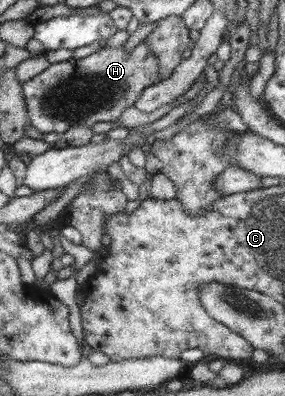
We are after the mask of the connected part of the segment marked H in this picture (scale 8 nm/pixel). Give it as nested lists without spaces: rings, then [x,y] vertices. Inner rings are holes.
[[[145,41],[140,42],[130,51],[120,47],[103,47],[88,57],[77,59],[72,57],[67,61],[50,64],[41,74],[35,75],[27,82],[22,83],[27,110],[29,110],[29,121],[41,132],[67,132],[75,126],[86,126],[92,128],[97,122],[117,121],[121,114],[138,103],[138,98],[143,94],[145,88],[154,85],[160,80],[160,68],[158,57],[150,49]]]

